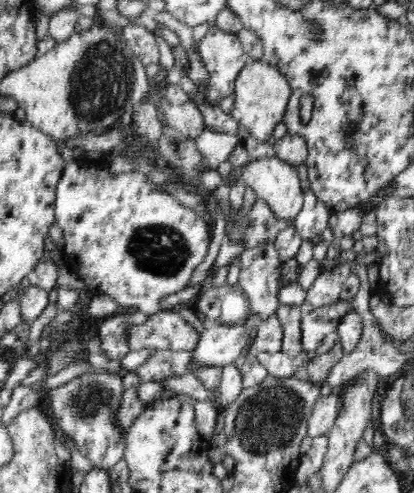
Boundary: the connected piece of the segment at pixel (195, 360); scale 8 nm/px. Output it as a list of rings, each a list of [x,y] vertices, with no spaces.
[[[255,314],[243,325],[219,326],[208,324],[200,334],[191,355],[191,367],[228,367],[245,354],[250,334],[262,323]]]

